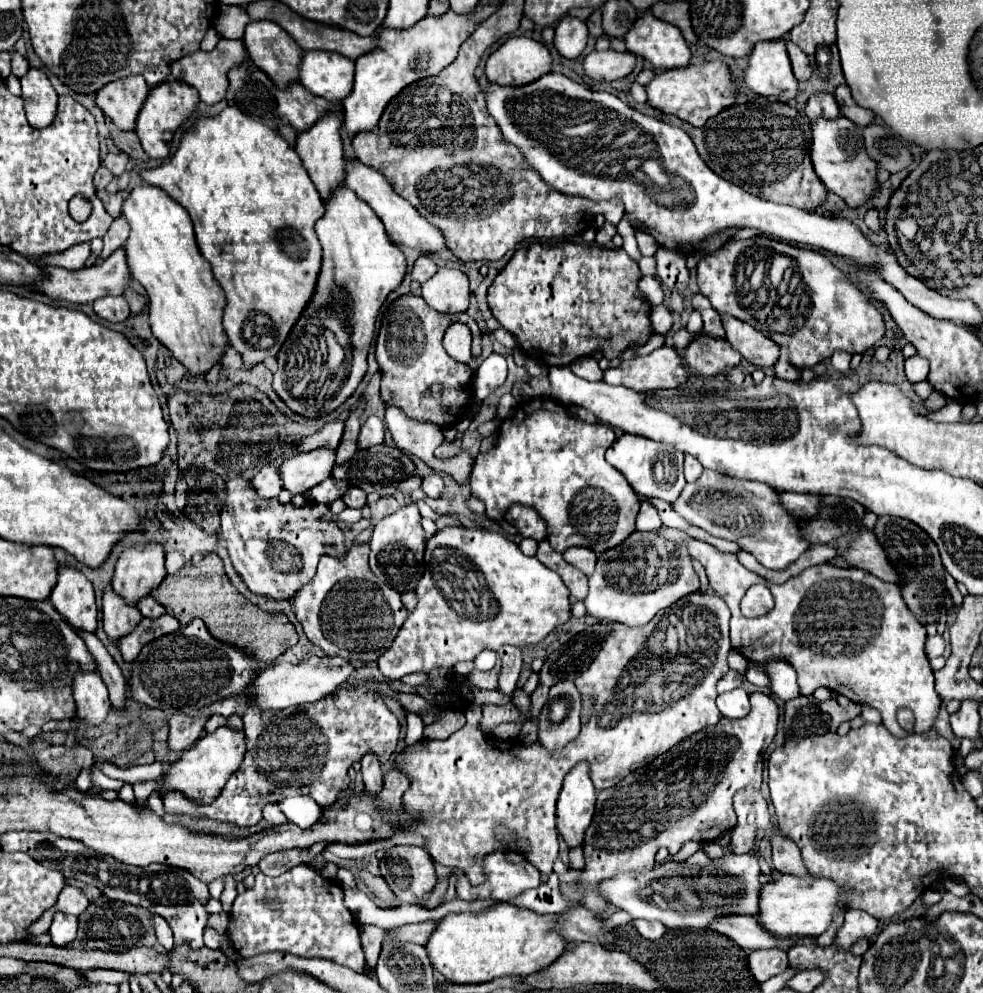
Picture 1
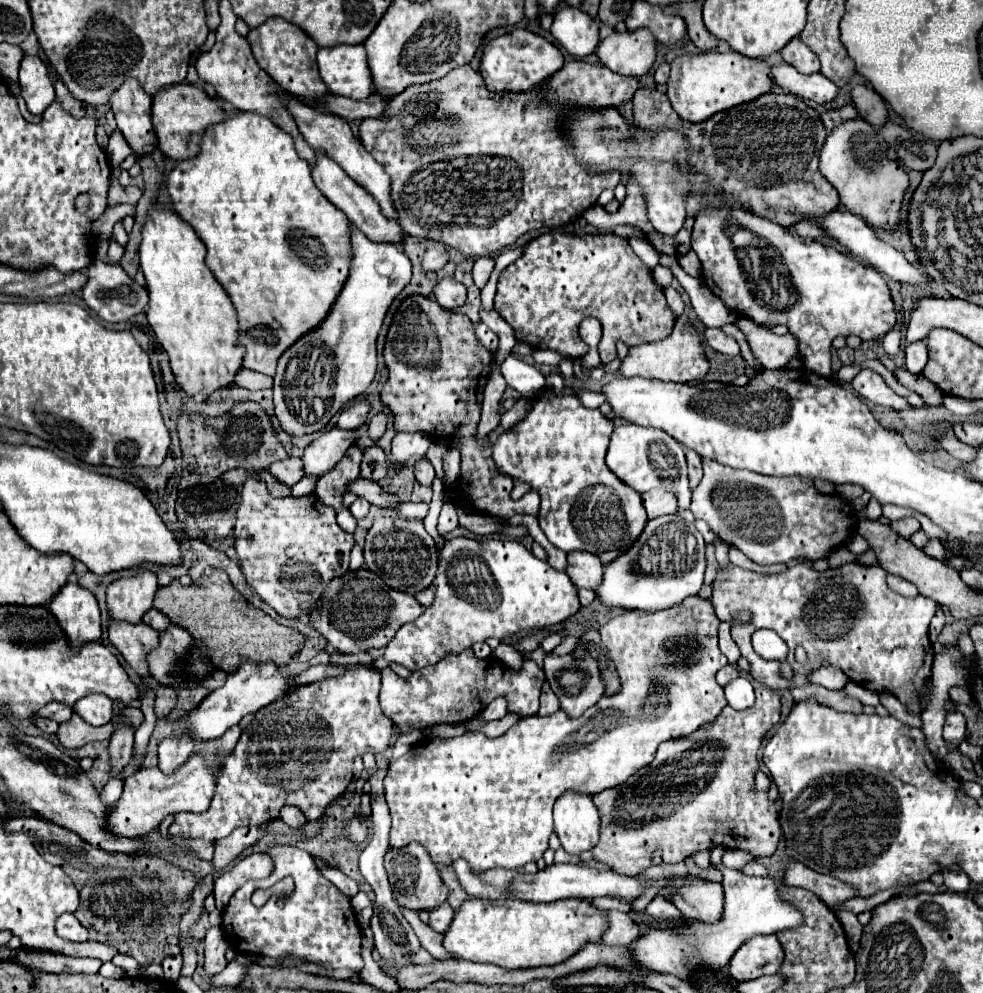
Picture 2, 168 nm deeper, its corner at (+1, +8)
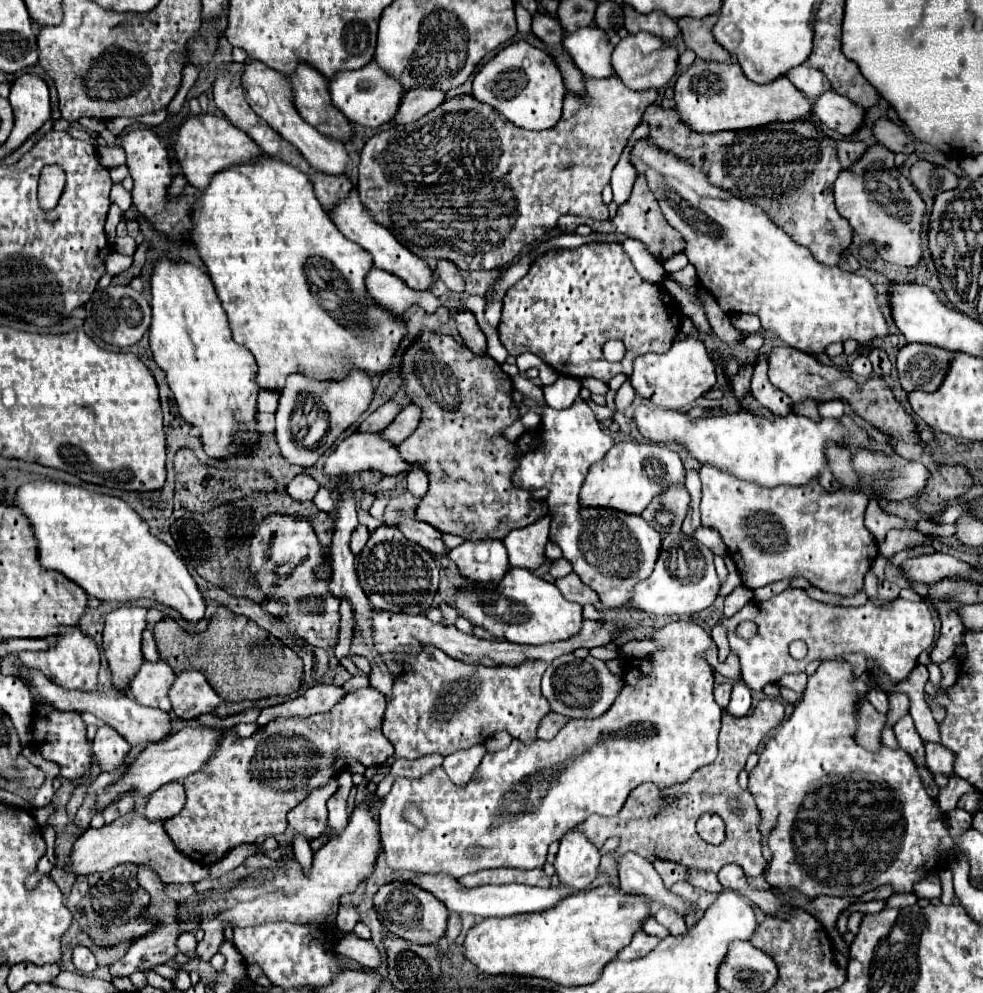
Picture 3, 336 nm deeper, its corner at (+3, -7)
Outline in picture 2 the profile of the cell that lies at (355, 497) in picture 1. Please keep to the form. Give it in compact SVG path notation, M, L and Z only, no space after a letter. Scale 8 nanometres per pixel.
M358 498L358 500L350 506L350 512L352 512L352 516L354 516L356 520L362 520L362 518L368 514L368 510L370 510L370 504L368 504L368 500L364 500L364 498Z

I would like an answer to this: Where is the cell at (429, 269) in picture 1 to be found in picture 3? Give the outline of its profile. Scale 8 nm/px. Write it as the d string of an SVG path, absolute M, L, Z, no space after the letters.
M438 259L436 275L450 291L462 291L464 289L464 279L460 277L458 267L454 263L450 263L448 259Z

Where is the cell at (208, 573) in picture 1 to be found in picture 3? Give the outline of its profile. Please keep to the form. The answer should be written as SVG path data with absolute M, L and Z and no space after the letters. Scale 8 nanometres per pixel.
M218 605L210 617L206 631L188 633L176 619L162 619L154 625L154 639L160 657L166 659L174 671L186 665L202 671L212 689L226 701L290 695L302 683L302 659L290 647L282 645L280 639L258 627L252 619L234 615L222 605Z

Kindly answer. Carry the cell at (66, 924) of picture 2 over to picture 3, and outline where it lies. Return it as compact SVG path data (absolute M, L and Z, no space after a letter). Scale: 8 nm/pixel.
M76 945L74 947L74 951L72 951L72 961L74 961L74 965L78 967L78 969L82 969L82 971L94 971L96 969L96 957L94 957L94 953L88 949L88 947L84 947L84 945Z

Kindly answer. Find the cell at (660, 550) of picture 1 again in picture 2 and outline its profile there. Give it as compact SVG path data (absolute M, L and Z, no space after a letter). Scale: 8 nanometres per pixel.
M660 516L646 524L640 540L618 560L604 568L604 580L596 590L596 596L608 606L620 606L626 610L656 612L658 608L670 608L680 604L688 596L696 596L702 588L706 572L706 542L694 524L688 524L682 516Z

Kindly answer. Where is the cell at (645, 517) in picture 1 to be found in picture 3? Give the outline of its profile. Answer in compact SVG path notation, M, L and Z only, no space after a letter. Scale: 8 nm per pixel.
M684 485L670 487L662 495L654 497L652 503L642 511L642 517L662 535L670 531L680 531L686 517L690 495Z

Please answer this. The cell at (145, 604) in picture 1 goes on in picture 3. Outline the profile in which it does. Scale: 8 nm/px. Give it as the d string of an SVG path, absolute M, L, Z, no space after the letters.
M146 629L142 635L142 653L144 653L144 659L148 659L148 661L156 661L160 657L156 643L154 643L154 635L150 629Z

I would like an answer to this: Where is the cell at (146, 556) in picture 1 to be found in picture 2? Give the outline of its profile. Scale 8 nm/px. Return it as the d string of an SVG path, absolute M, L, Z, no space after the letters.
M142 572L132 578L120 578L106 590L108 612L116 622L140 624L142 616L152 608L158 580L154 572Z

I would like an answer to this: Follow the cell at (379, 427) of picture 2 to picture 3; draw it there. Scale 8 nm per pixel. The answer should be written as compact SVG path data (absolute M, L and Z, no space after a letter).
M408 405L400 411L400 415L390 423L390 427L386 427L384 431L380 431L382 439L400 445L416 427L420 421L420 409L416 405Z

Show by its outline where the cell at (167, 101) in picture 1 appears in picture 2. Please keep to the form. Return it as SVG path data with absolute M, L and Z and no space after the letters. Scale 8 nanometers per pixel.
M176 84L172 88L162 88L152 98L152 122L158 134L158 148L172 160L190 160L200 152L202 134L208 126L226 120L224 108L210 98L202 88L194 84Z

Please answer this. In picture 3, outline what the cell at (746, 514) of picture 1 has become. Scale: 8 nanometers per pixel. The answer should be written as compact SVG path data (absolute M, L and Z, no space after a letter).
M900 463L892 469L886 493L880 491L880 485L867 486L856 493L844 489L824 493L818 479L804 487L780 485L766 489L708 465L702 465L700 479L702 525L720 533L744 587L756 589L800 575L822 591L852 595L862 589L862 579L878 555L878 545L864 527L864 509L869 499L877 495L898 502L914 497L926 487L930 471L922 463Z

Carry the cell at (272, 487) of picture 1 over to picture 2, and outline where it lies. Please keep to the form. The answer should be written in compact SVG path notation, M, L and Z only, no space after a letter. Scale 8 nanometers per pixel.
M286 458L282 462L274 462L268 470L278 476L278 480L282 480L286 486L294 486L304 478L304 466L300 458Z

